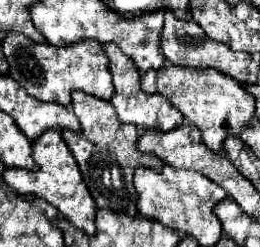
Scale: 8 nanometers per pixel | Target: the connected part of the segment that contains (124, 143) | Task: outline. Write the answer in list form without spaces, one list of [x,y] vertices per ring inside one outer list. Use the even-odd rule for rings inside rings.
[[[82,91],[72,93],[72,109],[82,125],[82,133],[74,131],[62,131],[64,141],[68,143],[70,151],[76,157],[76,163],[80,167],[80,173],[84,177],[84,183],[90,189],[90,195],[94,197],[98,209],[108,209],[120,215],[138,215],[138,193],[134,189],[134,171],[138,167],[146,169],[162,169],[164,163],[152,157],[150,153],[142,153],[138,149],[138,129],[134,125],[126,125],[118,121],[114,107],[98,97],[86,95]]]

